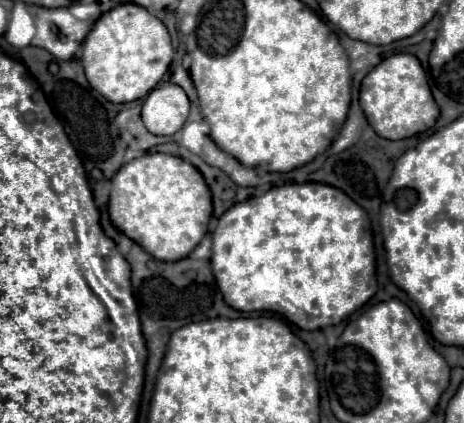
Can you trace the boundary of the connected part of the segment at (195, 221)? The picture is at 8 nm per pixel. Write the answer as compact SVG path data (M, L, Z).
M148 152L127 162L111 184L109 216L113 226L157 260L187 258L207 234L213 212L211 192L201 172L183 158Z

